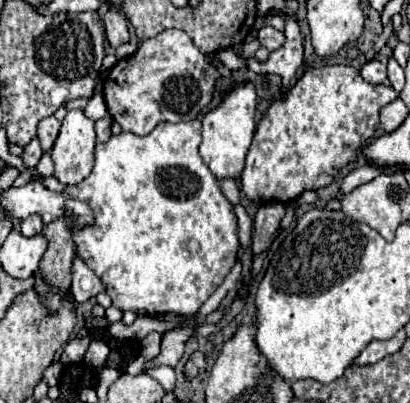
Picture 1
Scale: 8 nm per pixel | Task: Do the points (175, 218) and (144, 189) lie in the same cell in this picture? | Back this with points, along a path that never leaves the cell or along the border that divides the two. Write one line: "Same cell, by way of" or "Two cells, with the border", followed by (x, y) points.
Same cell, by way of (162, 201)

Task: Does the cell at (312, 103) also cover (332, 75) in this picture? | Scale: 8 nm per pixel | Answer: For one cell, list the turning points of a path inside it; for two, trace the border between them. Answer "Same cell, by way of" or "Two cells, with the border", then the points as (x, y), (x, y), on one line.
Same cell, by way of (318, 96), (326, 90)

